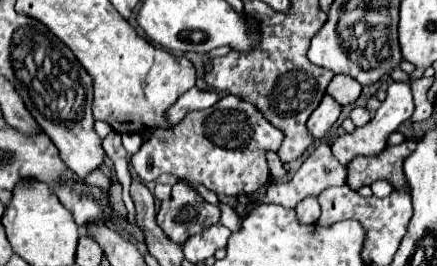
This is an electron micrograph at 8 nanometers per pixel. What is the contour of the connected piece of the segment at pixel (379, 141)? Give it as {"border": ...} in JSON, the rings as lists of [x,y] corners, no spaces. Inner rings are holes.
{"border":[[[394,81],[389,85],[389,89],[387,89],[387,99],[381,103],[381,107],[377,109],[377,113],[373,115],[373,119],[371,119],[367,125],[355,129],[355,131],[349,133],[349,135],[341,135],[339,139],[335,139],[335,143],[331,145],[333,155],[337,157],[337,161],[339,161],[341,165],[347,165],[347,163],[349,163],[353,157],[357,157],[357,155],[369,155],[369,157],[371,157],[371,155],[377,155],[379,151],[383,151],[383,149],[387,147],[389,135],[395,133],[397,127],[399,127],[403,121],[411,119],[413,111],[415,111],[415,101],[413,101],[409,81]]]}

